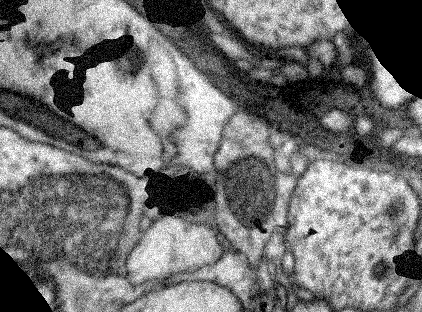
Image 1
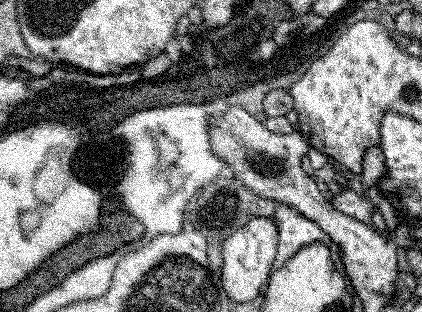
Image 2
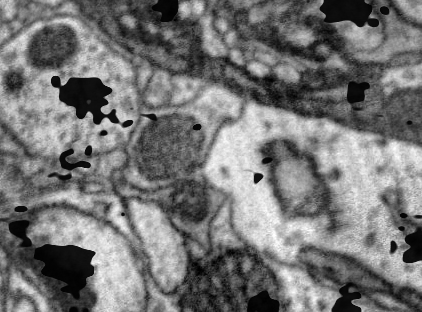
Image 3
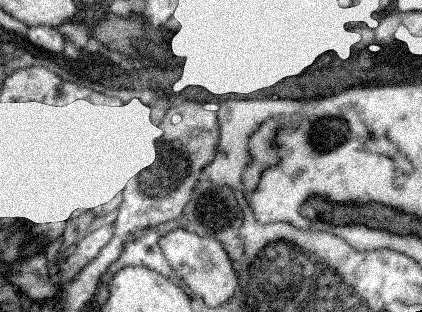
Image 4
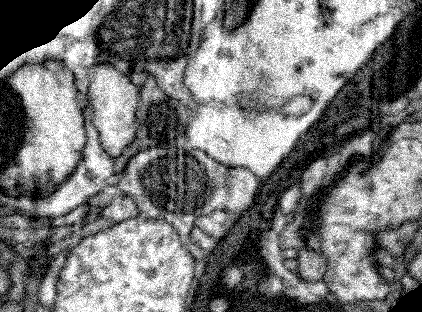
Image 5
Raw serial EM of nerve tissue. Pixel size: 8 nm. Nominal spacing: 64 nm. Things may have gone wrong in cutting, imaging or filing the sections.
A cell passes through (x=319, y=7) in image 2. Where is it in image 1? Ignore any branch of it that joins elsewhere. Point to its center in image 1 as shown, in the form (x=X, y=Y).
(x=416, y=147)

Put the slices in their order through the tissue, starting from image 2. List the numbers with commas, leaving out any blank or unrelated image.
2, 4, 1, 5, 3

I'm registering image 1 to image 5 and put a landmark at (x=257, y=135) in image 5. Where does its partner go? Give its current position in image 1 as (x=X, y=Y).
(x=191, y=110)

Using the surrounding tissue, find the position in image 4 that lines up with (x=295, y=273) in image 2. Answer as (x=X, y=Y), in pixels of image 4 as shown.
(x=158, y=294)

